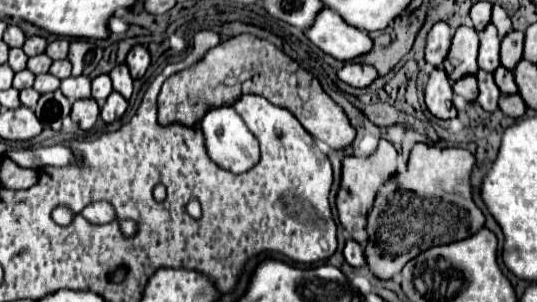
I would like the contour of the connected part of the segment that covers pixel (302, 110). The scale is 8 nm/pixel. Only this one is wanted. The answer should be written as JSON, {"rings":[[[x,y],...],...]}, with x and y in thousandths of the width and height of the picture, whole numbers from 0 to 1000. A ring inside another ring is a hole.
{"rings":[[[445,113],[438,126],[426,126],[423,139],[412,139],[408,152],[385,172],[385,192],[378,192],[378,205],[367,205],[363,219],[311,258],[292,331],[296,338],[292,391],[300,417],[315,417],[330,404],[356,424],[378,397],[389,358],[430,351],[445,318],[456,311],[490,318],[501,338],[542,364],[579,450],[613,477],[620,497],[635,497],[657,477],[661,424],[654,417],[650,384],[631,344],[620,338],[616,318],[609,318],[594,265],[579,238],[564,232],[549,199],[542,199],[516,152],[471,113]]]}

